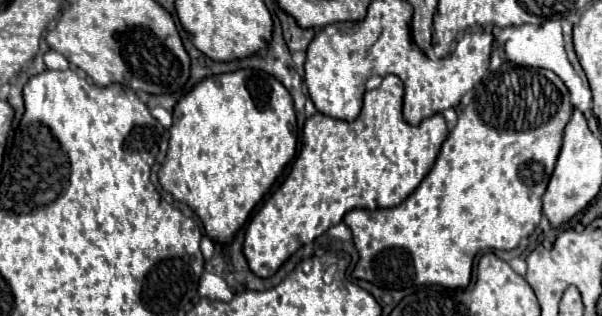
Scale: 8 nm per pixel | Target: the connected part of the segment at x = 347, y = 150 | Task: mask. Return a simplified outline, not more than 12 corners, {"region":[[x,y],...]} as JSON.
{"region":[[401,79],[353,123],[315,113],[247,225],[271,277],[347,211],[397,207],[449,127],[401,115]]}

